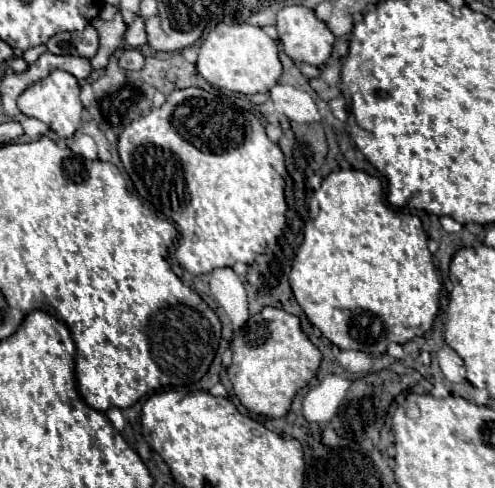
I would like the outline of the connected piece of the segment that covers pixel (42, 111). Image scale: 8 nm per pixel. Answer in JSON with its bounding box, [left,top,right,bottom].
[19,71,83,139]

